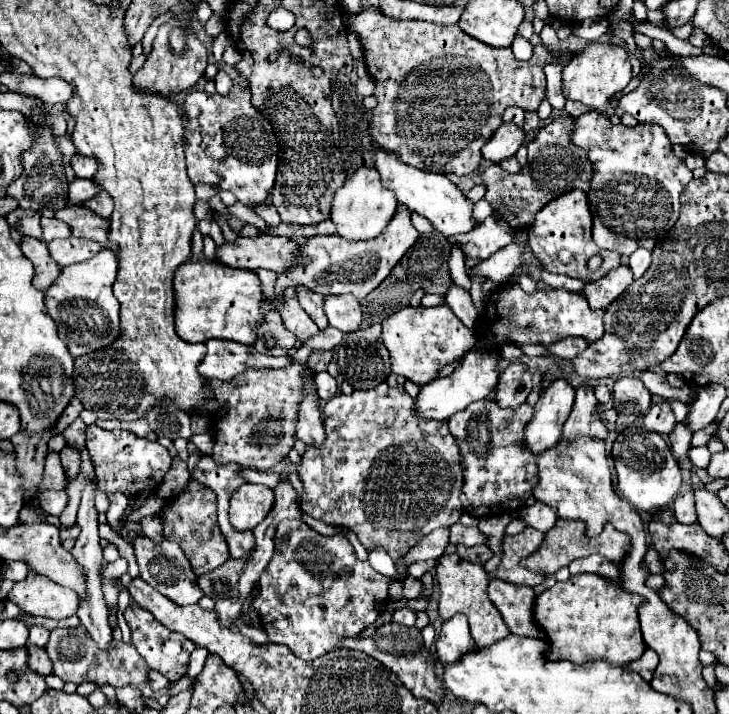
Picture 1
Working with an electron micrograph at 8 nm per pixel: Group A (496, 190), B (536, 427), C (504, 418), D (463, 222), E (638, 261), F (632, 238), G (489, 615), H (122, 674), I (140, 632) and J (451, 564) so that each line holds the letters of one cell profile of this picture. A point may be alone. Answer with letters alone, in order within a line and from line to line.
A
B
C
D
E
F
G J
H
I

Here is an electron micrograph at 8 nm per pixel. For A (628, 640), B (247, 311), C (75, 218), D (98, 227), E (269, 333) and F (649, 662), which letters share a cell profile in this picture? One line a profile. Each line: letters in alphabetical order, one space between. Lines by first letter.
A
B
C D
E
F

